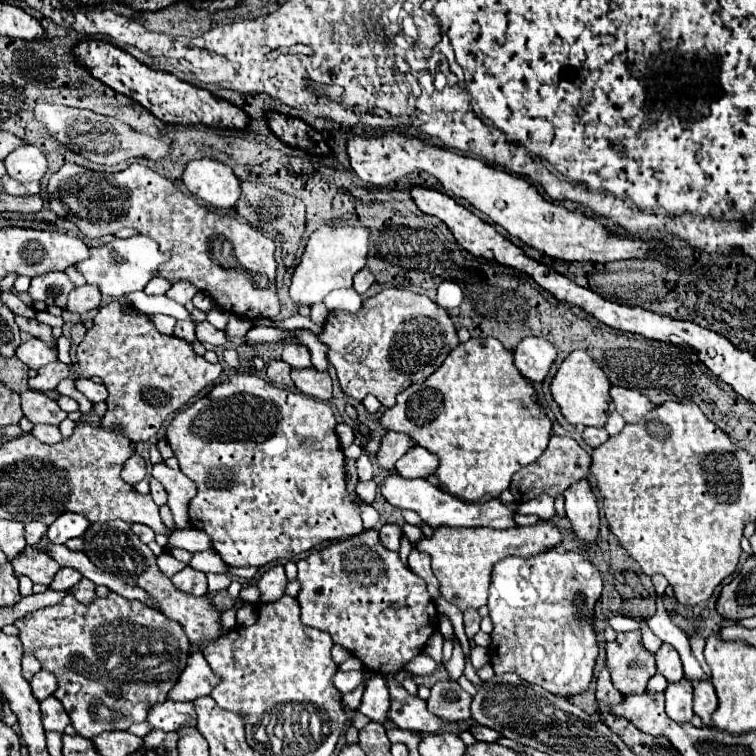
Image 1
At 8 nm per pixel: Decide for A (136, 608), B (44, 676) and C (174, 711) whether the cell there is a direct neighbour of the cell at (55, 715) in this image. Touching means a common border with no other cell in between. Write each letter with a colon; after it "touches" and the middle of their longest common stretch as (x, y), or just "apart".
A: touches (63, 707)
B: touches (46, 697)
C: apart

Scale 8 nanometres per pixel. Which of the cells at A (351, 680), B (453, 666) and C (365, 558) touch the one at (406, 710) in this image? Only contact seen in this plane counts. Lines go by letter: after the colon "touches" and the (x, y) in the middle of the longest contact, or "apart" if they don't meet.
A: apart
B: apart
C: touches (390, 673)

